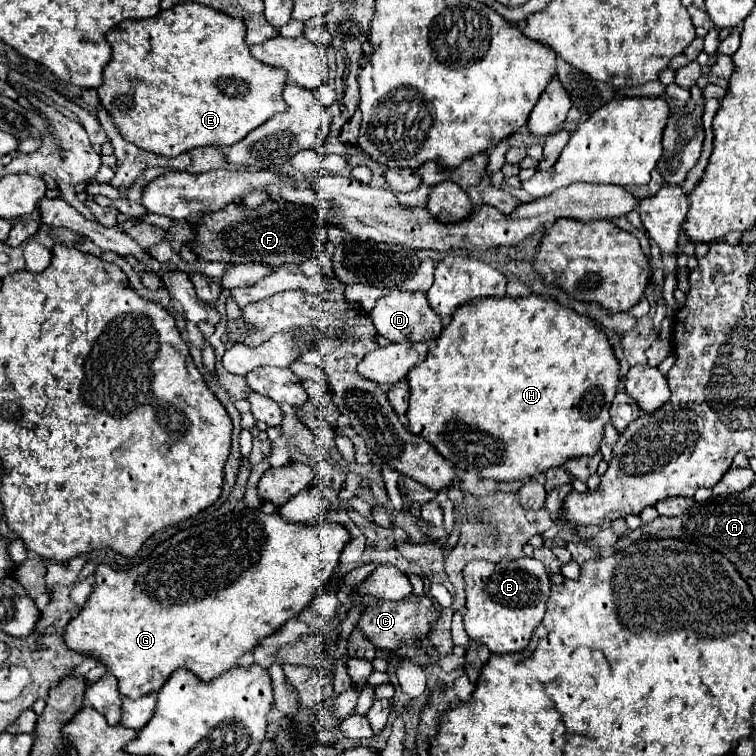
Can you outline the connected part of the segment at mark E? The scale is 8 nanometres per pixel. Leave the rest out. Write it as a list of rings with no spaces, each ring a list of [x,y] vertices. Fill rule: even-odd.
[[[198,3],[176,5],[168,11],[160,11],[160,15],[154,19],[122,21],[110,29],[106,37],[112,47],[112,59],[104,67],[104,83],[98,87],[100,103],[120,127],[122,137],[164,157],[176,157],[194,147],[234,145],[252,129],[272,119],[276,113],[286,111],[282,91],[288,83],[288,77],[294,85],[300,85],[308,91],[316,91],[316,87],[328,77],[326,53],[308,37],[300,35],[296,39],[288,39],[278,35],[248,49],[246,25],[242,21]]]

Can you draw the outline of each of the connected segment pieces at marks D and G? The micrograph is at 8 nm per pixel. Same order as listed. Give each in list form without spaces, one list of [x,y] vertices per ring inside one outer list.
[[[394,289],[380,297],[370,311],[370,319],[378,331],[378,335],[386,337],[388,341],[402,343],[402,341],[428,341],[436,339],[442,331],[440,317],[434,315],[426,303],[426,295],[422,291],[400,291]]]
[[[242,509],[242,511],[232,511],[228,515],[222,515],[218,519],[200,523],[200,525],[192,525],[184,531],[178,531],[176,535],[172,535],[170,539],[166,539],[164,543],[160,543],[152,555],[148,559],[144,559],[140,565],[130,567],[130,569],[112,569],[110,565],[100,565],[96,569],[96,583],[94,583],[94,591],[90,593],[88,603],[82,607],[82,611],[68,623],[66,629],[66,645],[74,651],[82,651],[82,653],[92,653],[92,655],[100,655],[98,659],[108,667],[108,671],[112,675],[116,675],[118,685],[120,685],[120,693],[130,697],[130,699],[138,699],[140,695],[146,693],[156,693],[162,689],[162,685],[168,681],[170,673],[178,667],[186,667],[190,669],[194,675],[198,675],[202,681],[210,681],[218,675],[222,675],[224,671],[232,669],[238,665],[238,661],[248,653],[254,651],[258,647],[258,641],[262,641],[264,637],[276,633],[286,621],[298,617],[304,609],[308,609],[308,605],[314,601],[314,597],[320,593],[322,587],[330,585],[332,577],[334,577],[334,569],[338,567],[338,559],[340,553],[344,551],[346,543],[350,541],[350,533],[344,525],[340,523],[318,523],[314,527],[310,525],[300,525],[300,523],[290,523],[286,521],[280,513],[264,513],[262,509]]]

